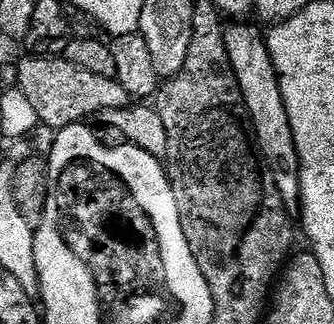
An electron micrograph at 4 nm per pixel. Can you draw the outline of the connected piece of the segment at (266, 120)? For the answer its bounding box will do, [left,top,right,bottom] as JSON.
[225,23,303,215]

